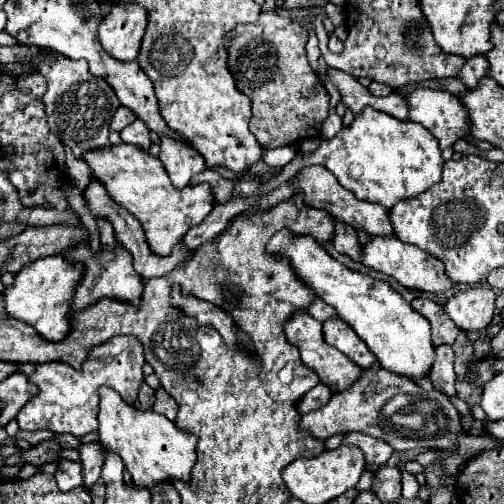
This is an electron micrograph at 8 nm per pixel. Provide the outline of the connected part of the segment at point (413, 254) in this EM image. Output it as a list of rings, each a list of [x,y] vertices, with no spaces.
[[[377,235],[369,237],[369,241],[365,245],[361,245],[361,263],[365,267],[373,267],[373,269],[397,279],[403,287],[425,291],[425,293],[443,293],[445,289],[449,289],[453,285],[447,279],[445,267],[439,259],[435,259],[433,255],[421,251],[415,245],[399,241],[393,235],[389,235],[389,237],[377,237]]]

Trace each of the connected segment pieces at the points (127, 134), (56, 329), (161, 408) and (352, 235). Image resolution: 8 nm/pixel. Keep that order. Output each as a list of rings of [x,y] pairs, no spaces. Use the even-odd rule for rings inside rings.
[[[135,119],[129,127],[125,127],[121,133],[121,141],[123,143],[133,143],[133,145],[137,145],[137,147],[141,147],[141,149],[149,149],[149,145],[151,145],[151,139],[149,139],[149,129],[147,129],[147,125],[143,123],[143,121],[139,121],[139,119]]]
[[[63,255],[43,257],[25,265],[17,275],[11,287],[5,287],[3,303],[5,313],[11,319],[29,323],[43,339],[59,341],[69,333],[69,305],[73,291],[81,279],[83,265],[69,263]]]
[[[157,389],[155,391],[153,411],[157,411],[157,413],[169,417],[171,421],[175,421],[175,417],[177,417],[177,403],[175,403],[175,399],[165,389]]]
[[[333,219],[333,223],[335,223],[335,235],[333,235],[333,245],[335,245],[335,249],[337,249],[339,253],[345,253],[345,255],[349,255],[351,259],[359,261],[359,241],[357,241],[355,229],[349,227],[349,225],[345,225],[345,223],[337,223],[335,219]]]

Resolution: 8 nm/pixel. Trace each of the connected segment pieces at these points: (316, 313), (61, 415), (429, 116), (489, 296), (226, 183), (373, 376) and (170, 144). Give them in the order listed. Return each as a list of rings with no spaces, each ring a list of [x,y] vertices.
[[[315,299],[315,301],[309,305],[307,313],[309,313],[311,317],[315,317],[317,321],[321,321],[321,323],[337,315],[337,313],[335,313],[335,309],[333,309],[333,307],[329,307],[329,305],[327,305],[325,301],[321,301],[321,299]]]
[[[129,335],[115,337],[115,339],[107,341],[107,343],[91,349],[91,353],[85,359],[81,371],[77,371],[77,369],[73,369],[73,367],[69,367],[65,363],[39,363],[35,367],[35,371],[29,375],[29,381],[39,387],[39,393],[33,395],[33,399],[29,399],[29,403],[25,403],[25,407],[17,413],[19,429],[23,429],[23,431],[49,429],[53,433],[71,433],[75,437],[81,437],[81,435],[97,431],[97,413],[99,413],[99,393],[97,393],[97,389],[101,385],[107,385],[107,387],[115,389],[117,393],[121,393],[123,401],[135,403],[139,385],[143,381],[143,371],[141,371],[143,363],[145,363],[143,345],[135,337],[129,337]]]
[[[415,89],[413,93],[401,93],[409,99],[409,119],[421,123],[441,145],[443,159],[453,157],[451,145],[465,137],[467,109],[455,95],[435,89]]]
[[[471,287],[457,291],[443,305],[445,315],[463,331],[479,331],[487,327],[495,313],[495,293],[489,287]]]
[[[219,177],[217,181],[209,181],[209,185],[211,185],[211,191],[213,191],[213,199],[215,199],[215,205],[223,205],[223,203],[227,203],[227,201],[231,199],[233,181]]]
[[[379,369],[365,371],[349,389],[335,393],[329,403],[317,411],[305,413],[299,421],[299,429],[307,431],[311,437],[325,441],[333,435],[345,433],[365,433],[377,439],[385,439],[395,451],[427,451],[427,449],[449,449],[461,457],[475,457],[481,451],[493,449],[503,443],[495,443],[487,437],[475,437],[461,433],[459,413],[445,393],[425,391],[409,377]]]
[[[161,137],[161,151],[159,159],[165,165],[165,171],[169,173],[171,183],[177,189],[183,189],[189,179],[205,169],[205,159],[193,147],[189,147],[183,141],[175,141],[171,137]]]

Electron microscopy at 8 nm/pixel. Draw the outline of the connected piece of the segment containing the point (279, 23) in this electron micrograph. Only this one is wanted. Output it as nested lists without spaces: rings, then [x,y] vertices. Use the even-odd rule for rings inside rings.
[[[263,11],[253,25],[239,25],[231,35],[229,71],[235,77],[237,89],[251,99],[253,117],[249,127],[263,149],[275,149],[275,147],[291,145],[299,139],[319,137],[321,123],[327,117],[329,93],[317,79],[317,73],[307,63],[305,43],[307,43],[307,31],[299,23],[293,23],[291,19],[277,15],[275,11],[269,13]]]

